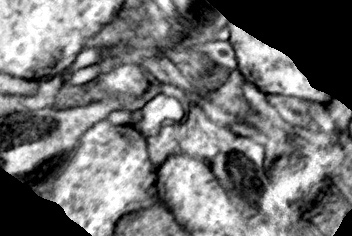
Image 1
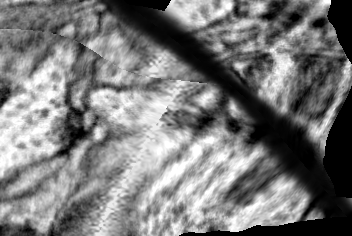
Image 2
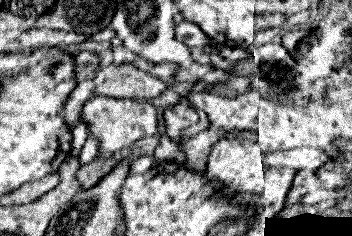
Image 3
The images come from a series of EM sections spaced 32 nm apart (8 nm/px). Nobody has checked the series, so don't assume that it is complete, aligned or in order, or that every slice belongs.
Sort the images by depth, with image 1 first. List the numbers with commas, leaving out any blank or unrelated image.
1, 3, 2

